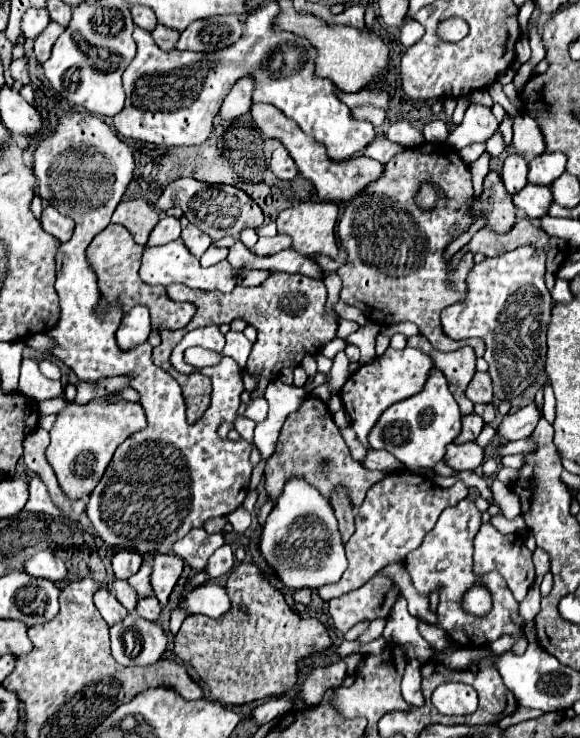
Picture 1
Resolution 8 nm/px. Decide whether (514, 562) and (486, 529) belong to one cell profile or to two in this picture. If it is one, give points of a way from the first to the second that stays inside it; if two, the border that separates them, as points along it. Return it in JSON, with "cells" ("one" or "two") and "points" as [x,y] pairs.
{"cells":"one","points":[[499,547]]}

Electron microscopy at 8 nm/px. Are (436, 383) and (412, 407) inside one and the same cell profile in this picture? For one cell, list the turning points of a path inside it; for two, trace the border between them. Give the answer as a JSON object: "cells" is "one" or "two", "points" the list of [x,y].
{"cells":"one","points":[[429,395]]}

